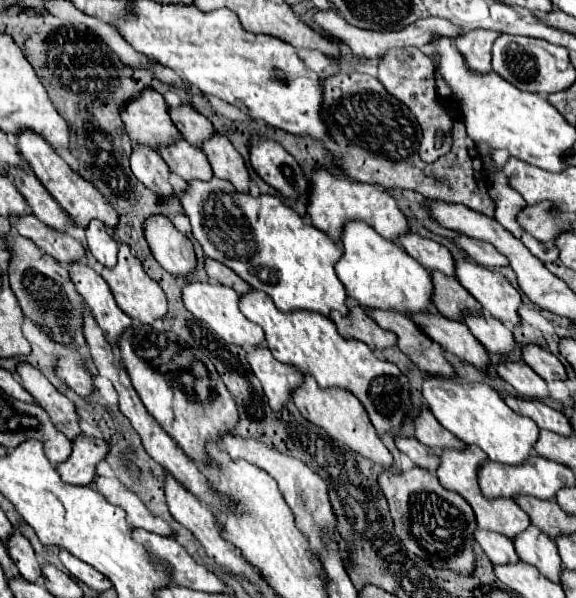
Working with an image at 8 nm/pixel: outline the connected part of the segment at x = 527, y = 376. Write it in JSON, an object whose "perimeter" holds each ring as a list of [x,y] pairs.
{"perimeter":[[[505,358],[497,364],[497,374],[509,382],[521,396],[525,398],[549,398],[549,390],[547,390],[547,382],[543,378],[539,378],[539,374],[535,374],[527,364],[523,362],[515,362],[511,358]]]}

